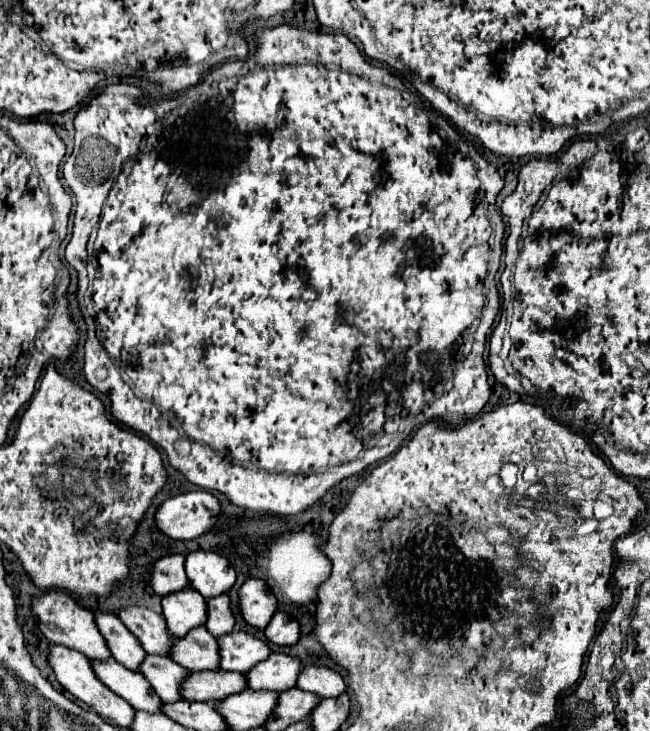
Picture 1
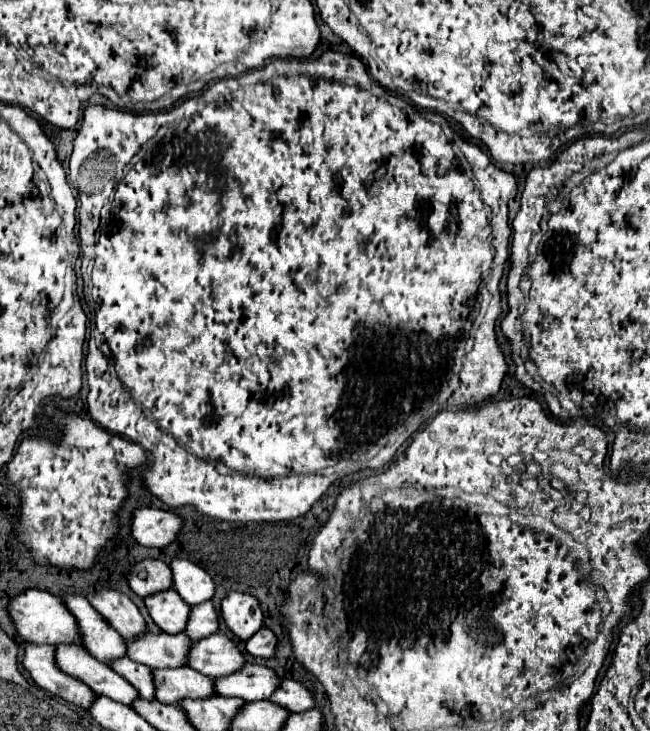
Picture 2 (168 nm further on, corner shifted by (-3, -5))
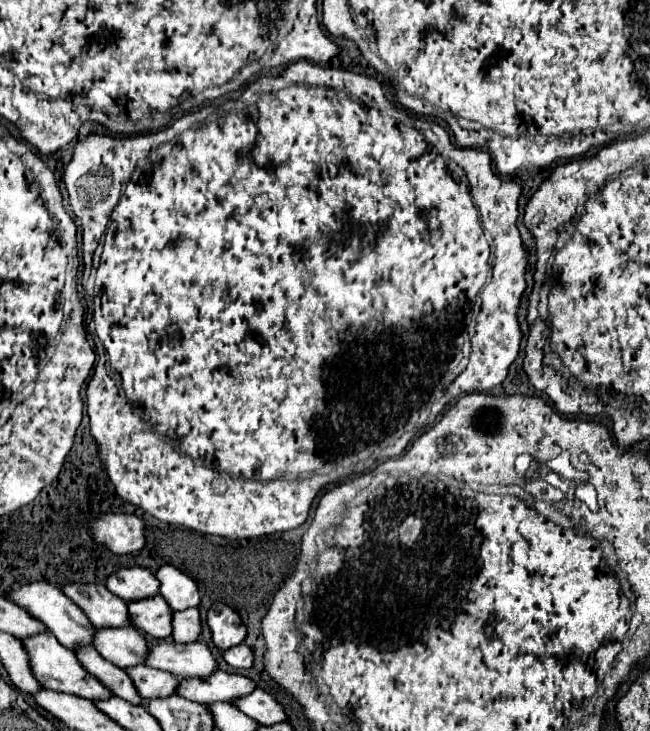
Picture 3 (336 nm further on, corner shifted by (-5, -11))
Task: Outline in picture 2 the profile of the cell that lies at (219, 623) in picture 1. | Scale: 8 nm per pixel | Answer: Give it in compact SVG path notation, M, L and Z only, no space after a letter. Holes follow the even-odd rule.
M211 600L191 608L191 616L189 616L189 622L185 628L185 634L191 640L207 638L207 636L215 634L217 630L219 630L219 612Z

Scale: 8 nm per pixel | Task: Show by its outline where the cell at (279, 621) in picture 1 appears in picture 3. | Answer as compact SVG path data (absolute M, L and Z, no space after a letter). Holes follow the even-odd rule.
M237 644L223 652L223 660L231 668L251 668L253 666L253 652L245 644Z

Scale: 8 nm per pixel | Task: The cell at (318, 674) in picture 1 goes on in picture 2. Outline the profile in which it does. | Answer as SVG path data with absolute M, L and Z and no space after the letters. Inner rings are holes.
M285 678L281 682L279 690L269 700L291 712L305 712L305 710L311 710L317 706L315 694L293 678Z

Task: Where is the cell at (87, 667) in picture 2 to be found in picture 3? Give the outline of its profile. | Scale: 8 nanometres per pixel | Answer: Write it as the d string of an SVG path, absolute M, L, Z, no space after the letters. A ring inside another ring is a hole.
M39 632L37 636L23 638L21 644L25 644L25 652L29 654L29 666L33 668L33 676L37 676L41 686L55 688L57 692L69 692L89 700L107 700L113 696L107 688L101 686L101 682L97 682L93 676L89 676L89 672L85 672L85 668L79 666L73 650L61 646L53 634Z

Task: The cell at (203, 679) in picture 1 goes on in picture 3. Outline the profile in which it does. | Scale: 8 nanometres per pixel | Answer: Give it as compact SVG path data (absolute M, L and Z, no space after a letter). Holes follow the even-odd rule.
M133 666L133 668L125 668L125 672L129 674L129 678L133 680L133 686L137 688L141 698L165 698L175 694L177 690L177 678L169 672L161 672L149 666Z

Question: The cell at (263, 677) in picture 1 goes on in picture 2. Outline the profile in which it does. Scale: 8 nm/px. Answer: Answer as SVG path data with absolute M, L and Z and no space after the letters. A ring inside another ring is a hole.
M245 664L231 676L217 678L215 690L219 696L239 696L247 702L265 700L275 694L275 686L279 686L279 674L263 664Z

